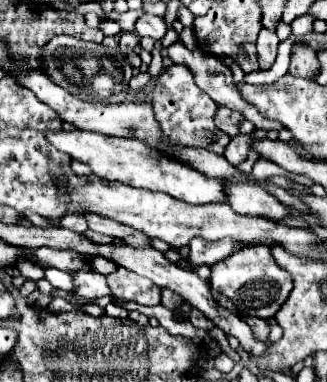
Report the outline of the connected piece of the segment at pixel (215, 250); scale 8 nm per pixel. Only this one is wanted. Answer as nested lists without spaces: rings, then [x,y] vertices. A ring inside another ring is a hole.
[[[192,238],[189,248],[191,248],[191,256],[189,256],[189,264],[191,268],[197,268],[201,264],[215,264],[223,258],[227,258],[231,252],[245,248],[245,246],[255,246],[261,242],[253,242],[253,244],[241,244],[241,242],[233,242],[232,238],[224,238],[216,241],[209,241],[203,238]]]

